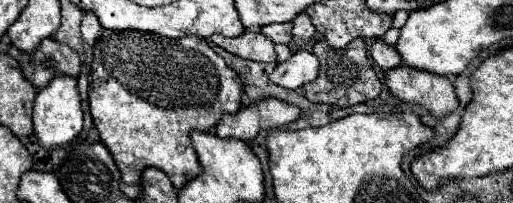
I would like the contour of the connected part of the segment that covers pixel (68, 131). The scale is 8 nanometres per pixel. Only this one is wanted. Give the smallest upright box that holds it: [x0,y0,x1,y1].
[32,75,84,149]

